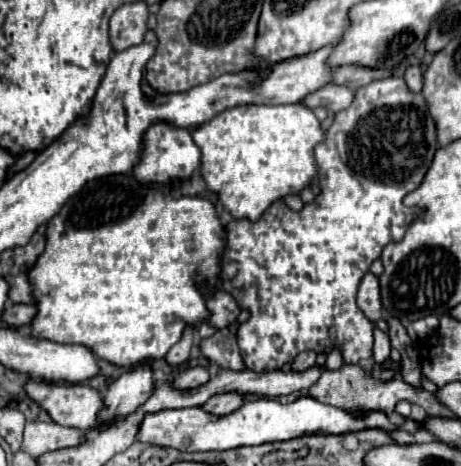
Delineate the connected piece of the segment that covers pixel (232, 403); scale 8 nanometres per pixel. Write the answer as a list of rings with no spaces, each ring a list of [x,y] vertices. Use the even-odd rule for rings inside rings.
[[[223,393],[223,395],[213,395],[209,401],[201,407],[207,413],[213,413],[215,417],[225,417],[233,411],[237,411],[243,405],[243,397],[239,393]]]

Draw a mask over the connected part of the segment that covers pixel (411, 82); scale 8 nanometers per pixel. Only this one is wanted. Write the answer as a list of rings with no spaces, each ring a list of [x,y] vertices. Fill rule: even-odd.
[[[407,67],[403,79],[405,79],[409,91],[413,91],[413,93],[421,91],[421,87],[423,87],[423,73],[421,73],[419,67]]]

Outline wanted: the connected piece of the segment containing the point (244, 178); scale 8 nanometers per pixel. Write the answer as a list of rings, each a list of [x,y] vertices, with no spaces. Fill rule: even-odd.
[[[239,105],[239,107],[227,109],[227,111],[219,113],[219,115],[215,115],[211,121],[201,123],[201,125],[197,125],[197,127],[193,129],[193,141],[195,141],[195,145],[201,149],[201,167],[199,167],[199,169],[201,169],[201,175],[203,175],[203,179],[205,179],[207,189],[213,191],[213,193],[217,193],[217,197],[219,197],[223,209],[229,211],[229,215],[231,215],[233,219],[249,219],[249,221],[257,221],[257,219],[263,215],[263,211],[265,211],[273,201],[283,199],[283,197],[289,195],[289,193],[299,193],[301,189],[305,189],[307,185],[311,185],[311,181],[317,177],[313,147],[315,147],[319,141],[323,141],[323,135],[325,135],[325,131],[321,129],[319,119],[313,115],[311,109],[307,109],[307,107],[303,107],[303,105]]]

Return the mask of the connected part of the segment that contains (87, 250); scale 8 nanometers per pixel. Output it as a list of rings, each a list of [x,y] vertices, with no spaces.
[[[129,173],[109,175],[109,177],[103,177],[97,181],[89,181],[85,185],[85,189],[81,189],[81,193],[73,195],[61,207],[61,211],[47,223],[45,237],[47,237],[47,247],[41,253],[41,257],[35,261],[33,269],[29,269],[29,285],[33,285],[33,297],[35,297],[35,305],[37,305],[37,315],[33,317],[29,327],[31,327],[31,335],[37,339],[49,339],[49,341],[57,341],[57,343],[81,343],[81,345],[89,347],[99,359],[105,359],[119,367],[131,369],[143,361],[165,357],[167,351],[181,339],[183,327],[187,323],[197,325],[201,319],[207,319],[207,315],[209,315],[207,307],[205,307],[205,299],[197,291],[195,283],[207,281],[209,287],[219,285],[219,271],[221,271],[219,259],[221,259],[221,251],[225,245],[225,231],[217,217],[215,205],[207,199],[187,197],[187,195],[173,197],[171,191],[167,191],[159,185],[141,185],[141,181],[133,181],[133,177],[129,177]]]

